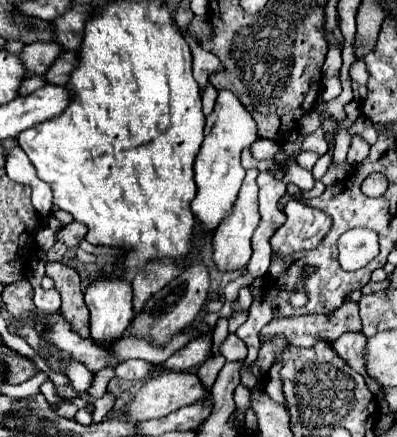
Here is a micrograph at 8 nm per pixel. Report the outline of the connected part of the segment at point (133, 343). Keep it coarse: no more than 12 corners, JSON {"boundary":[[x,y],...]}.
{"boundary":[[195,330],[177,334],[165,348],[149,340],[123,336],[115,344],[119,364],[143,358],[153,364],[165,362],[195,336]]}

